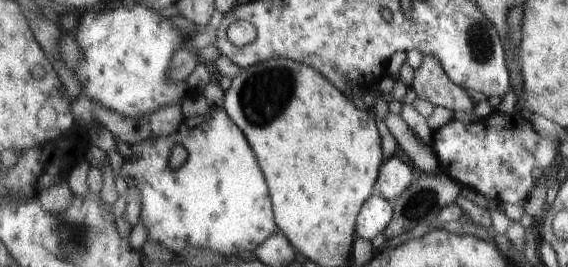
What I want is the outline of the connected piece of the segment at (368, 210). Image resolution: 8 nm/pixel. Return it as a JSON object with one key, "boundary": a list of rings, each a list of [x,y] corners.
{"boundary":[[[377,190],[363,206],[358,217],[358,237],[373,241],[381,233],[385,234],[394,221],[394,203]]]}

